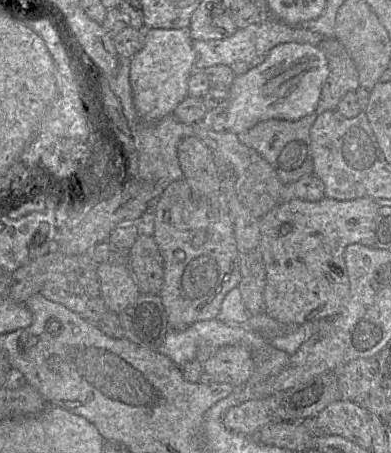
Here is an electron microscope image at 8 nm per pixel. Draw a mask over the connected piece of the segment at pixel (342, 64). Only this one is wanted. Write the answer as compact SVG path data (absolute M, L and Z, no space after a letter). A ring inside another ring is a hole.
M324 38L319 47L327 58L329 73L322 85L316 107L317 114L336 109L347 92L355 91L360 86L356 65L337 38Z

